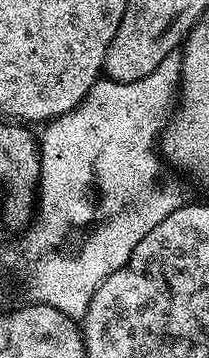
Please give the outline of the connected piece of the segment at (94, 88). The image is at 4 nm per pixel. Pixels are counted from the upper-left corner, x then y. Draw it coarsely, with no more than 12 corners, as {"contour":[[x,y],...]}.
{"contour":[[180,50],[44,124],[32,302],[95,289],[190,202],[158,150]]}

